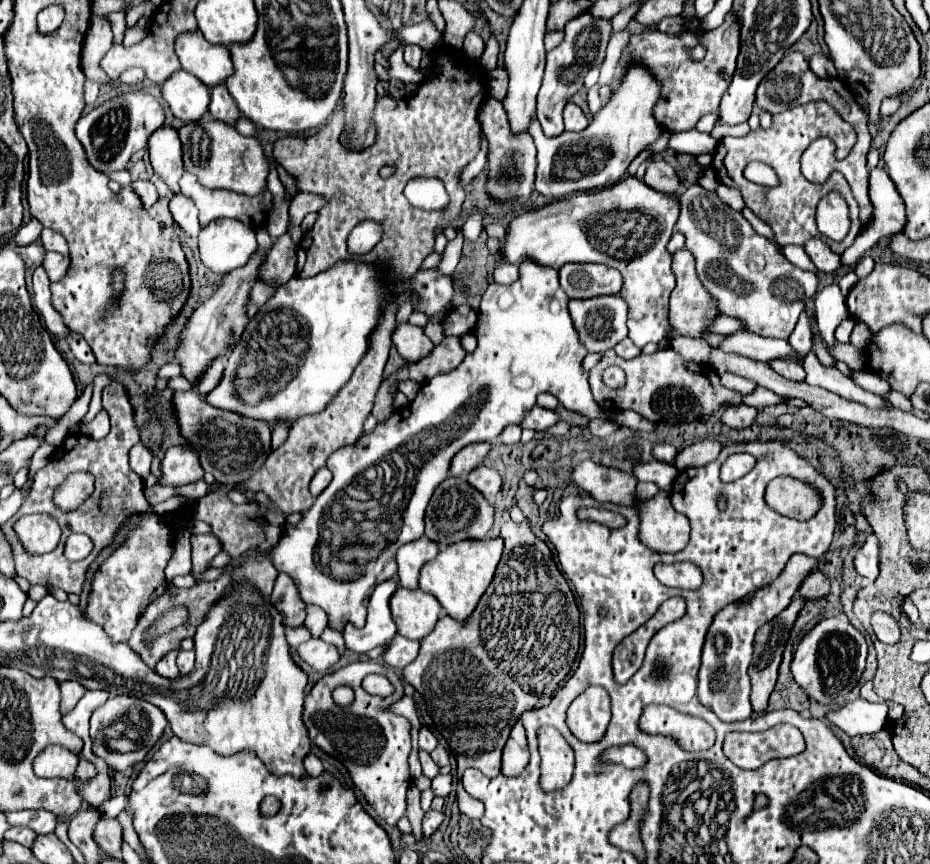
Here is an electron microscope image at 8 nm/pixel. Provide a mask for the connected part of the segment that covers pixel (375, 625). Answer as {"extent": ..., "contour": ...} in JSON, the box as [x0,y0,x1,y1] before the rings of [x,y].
{"extent":[344,579,396,653],"contour":[[[392,579],[386,583],[380,583],[380,587],[376,587],[370,597],[366,625],[362,629],[354,627],[352,623],[344,627],[344,643],[348,651],[366,653],[374,647],[380,647],[382,643],[388,643],[394,637],[396,625],[392,621],[390,607],[388,607],[388,599],[392,597],[394,589],[396,589],[396,583]]]}

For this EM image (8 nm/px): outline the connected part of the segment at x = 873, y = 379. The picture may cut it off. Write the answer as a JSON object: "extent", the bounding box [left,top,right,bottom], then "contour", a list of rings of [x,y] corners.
{"extent":[852,367,890,397],"contour":[[[864,367],[864,369],[860,369],[860,371],[854,371],[854,373],[852,373],[852,379],[856,379],[856,383],[858,383],[862,389],[870,391],[870,393],[876,393],[876,395],[882,395],[882,397],[890,393],[890,385],[888,385],[884,379],[880,379],[878,375],[874,375],[868,367]]]}

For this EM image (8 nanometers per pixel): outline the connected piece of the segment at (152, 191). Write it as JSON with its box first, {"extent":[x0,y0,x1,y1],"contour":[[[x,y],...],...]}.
{"extent":[132,181,158,209],"contour":[[[134,181],[134,183],[132,183],[132,189],[140,195],[140,199],[142,199],[142,203],[144,203],[146,209],[152,207],[152,205],[156,203],[156,199],[158,199],[156,187],[154,187],[150,181]]]}

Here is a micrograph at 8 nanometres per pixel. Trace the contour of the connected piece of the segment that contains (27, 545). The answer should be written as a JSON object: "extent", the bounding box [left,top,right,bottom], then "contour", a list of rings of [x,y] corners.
{"extent":[14,515,60,553],"contour":[[[28,515],[14,523],[14,531],[28,553],[52,551],[60,541],[60,527],[48,515]]]}

